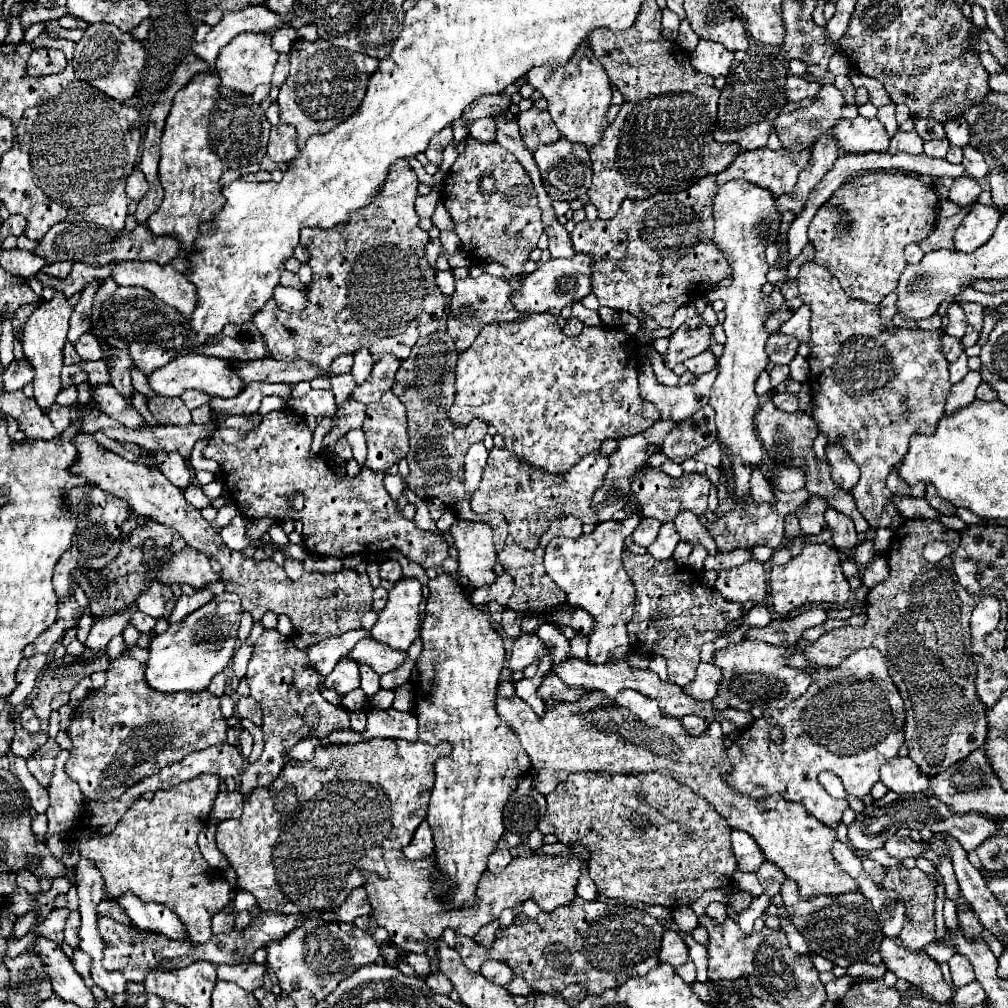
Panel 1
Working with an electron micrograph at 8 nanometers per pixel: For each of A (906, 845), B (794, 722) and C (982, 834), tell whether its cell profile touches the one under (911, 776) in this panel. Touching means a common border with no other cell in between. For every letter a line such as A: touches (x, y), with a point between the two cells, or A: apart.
A: apart
B: touches (883, 764)
C: touches (906, 792)

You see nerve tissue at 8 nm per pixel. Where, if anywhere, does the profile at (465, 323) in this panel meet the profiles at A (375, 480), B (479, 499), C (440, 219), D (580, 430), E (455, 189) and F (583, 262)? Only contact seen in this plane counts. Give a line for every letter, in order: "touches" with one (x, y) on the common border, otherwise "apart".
A: apart
B: apart
C: apart
D: touches (491, 322)
E: touches (512, 276)
F: touches (512, 299)

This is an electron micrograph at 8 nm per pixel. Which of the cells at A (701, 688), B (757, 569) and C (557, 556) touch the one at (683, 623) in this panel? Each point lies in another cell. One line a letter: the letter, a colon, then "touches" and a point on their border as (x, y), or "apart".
A: touches (694, 675)
B: touches (725, 597)
C: touches (634, 599)

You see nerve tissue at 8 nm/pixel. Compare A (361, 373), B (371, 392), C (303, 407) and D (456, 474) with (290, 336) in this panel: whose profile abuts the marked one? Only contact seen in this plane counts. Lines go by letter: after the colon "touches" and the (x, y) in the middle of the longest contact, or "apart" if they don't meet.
A: touches (367, 349)
B: touches (389, 354)
C: apart
D: touches (417, 340)

